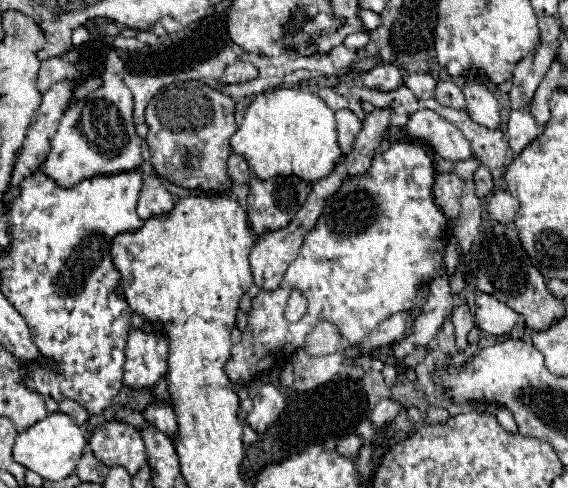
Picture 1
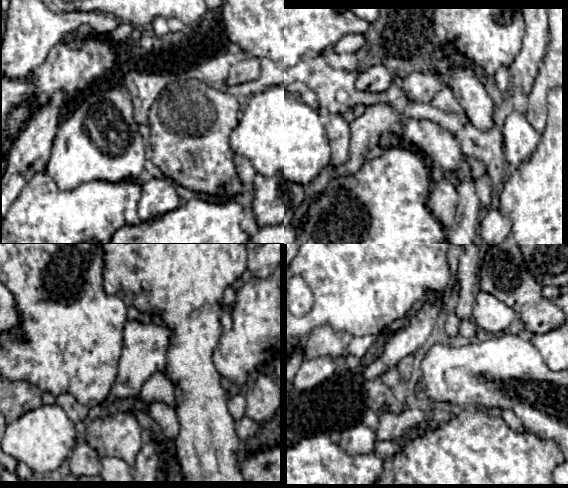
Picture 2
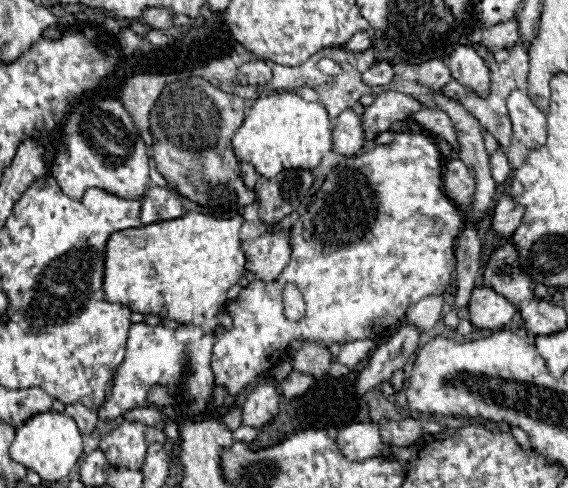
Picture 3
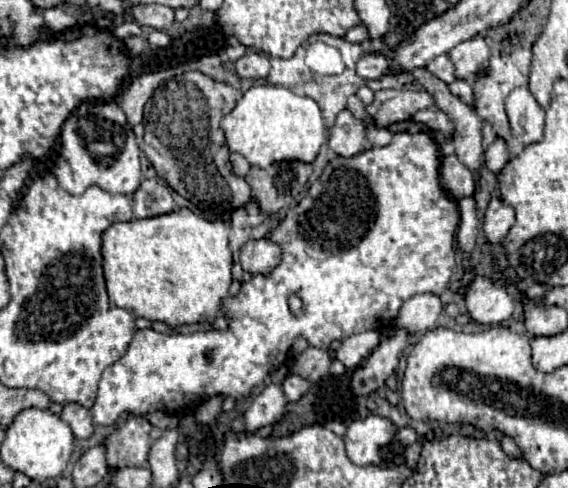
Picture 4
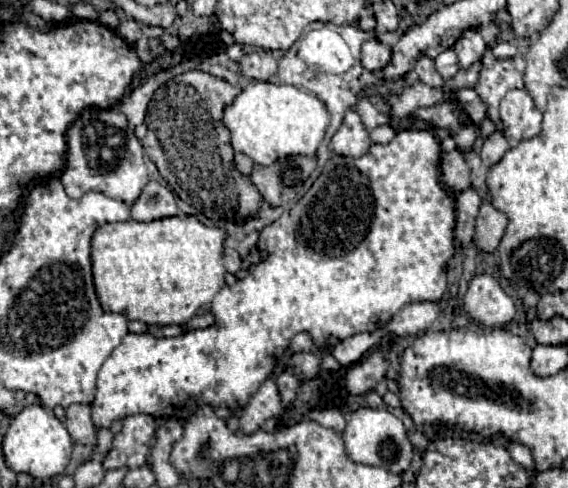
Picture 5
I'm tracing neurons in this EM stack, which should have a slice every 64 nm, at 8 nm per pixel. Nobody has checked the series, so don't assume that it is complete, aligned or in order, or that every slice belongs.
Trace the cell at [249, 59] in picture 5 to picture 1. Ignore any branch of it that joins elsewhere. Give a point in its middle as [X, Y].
[240, 72]

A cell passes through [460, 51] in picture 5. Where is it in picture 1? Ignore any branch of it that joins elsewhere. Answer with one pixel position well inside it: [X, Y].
[482, 107]

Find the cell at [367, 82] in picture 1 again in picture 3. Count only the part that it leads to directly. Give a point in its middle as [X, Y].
[380, 74]

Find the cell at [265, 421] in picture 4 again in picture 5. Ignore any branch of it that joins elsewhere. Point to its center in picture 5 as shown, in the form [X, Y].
[266, 405]

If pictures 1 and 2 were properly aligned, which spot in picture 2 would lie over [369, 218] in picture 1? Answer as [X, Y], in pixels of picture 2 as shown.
[361, 227]

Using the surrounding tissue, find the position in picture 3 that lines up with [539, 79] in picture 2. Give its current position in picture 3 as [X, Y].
[539, 64]

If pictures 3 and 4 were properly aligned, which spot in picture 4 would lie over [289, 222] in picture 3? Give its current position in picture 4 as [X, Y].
[284, 221]

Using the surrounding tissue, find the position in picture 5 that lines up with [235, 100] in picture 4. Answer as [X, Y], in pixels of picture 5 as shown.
[236, 101]

